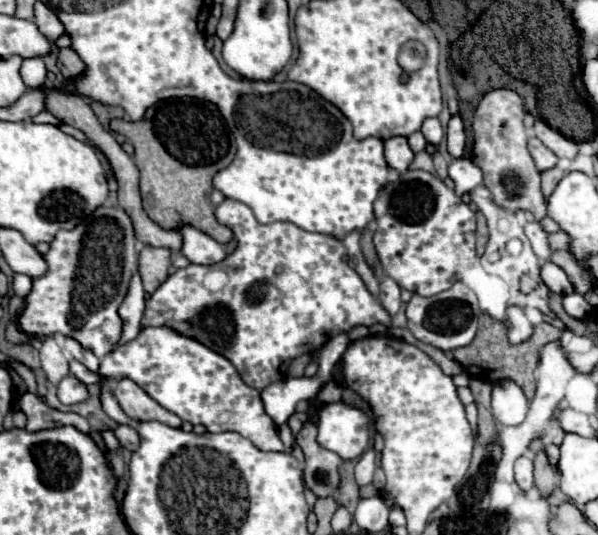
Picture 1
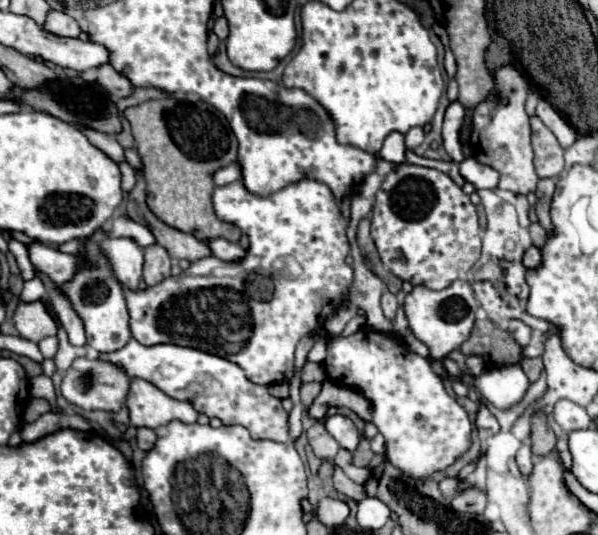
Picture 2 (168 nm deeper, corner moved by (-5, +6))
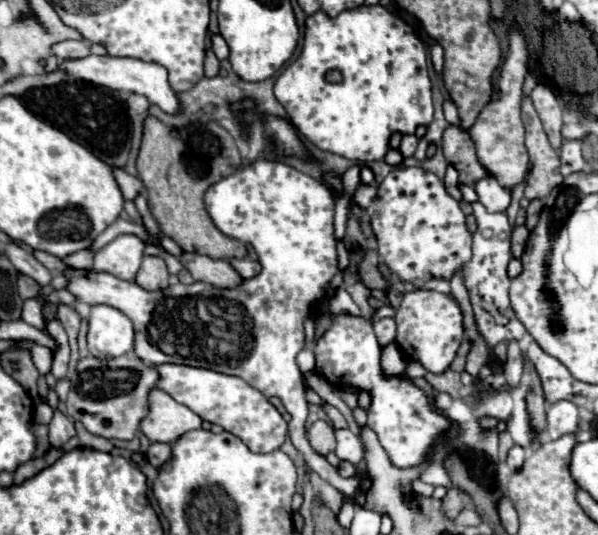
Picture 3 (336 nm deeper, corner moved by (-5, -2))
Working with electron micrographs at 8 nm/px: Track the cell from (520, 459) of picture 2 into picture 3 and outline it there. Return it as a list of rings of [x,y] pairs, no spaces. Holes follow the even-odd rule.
[[[514,446],[514,448],[508,452],[506,464],[508,464],[508,468],[510,468],[512,472],[518,472],[518,468],[522,468],[524,460],[526,460],[526,450],[524,450],[522,446]]]

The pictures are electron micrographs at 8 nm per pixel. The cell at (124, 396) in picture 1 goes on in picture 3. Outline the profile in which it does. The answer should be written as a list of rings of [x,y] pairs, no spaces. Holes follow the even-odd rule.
[[[154,388],[150,392],[150,412],[142,420],[140,430],[150,442],[174,442],[182,434],[202,426],[202,418],[188,406],[178,404],[166,392]]]

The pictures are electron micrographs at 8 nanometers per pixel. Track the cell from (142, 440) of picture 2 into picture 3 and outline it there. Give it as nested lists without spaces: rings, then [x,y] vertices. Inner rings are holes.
[[[150,444],[146,456],[154,468],[160,468],[170,458],[170,444]]]

